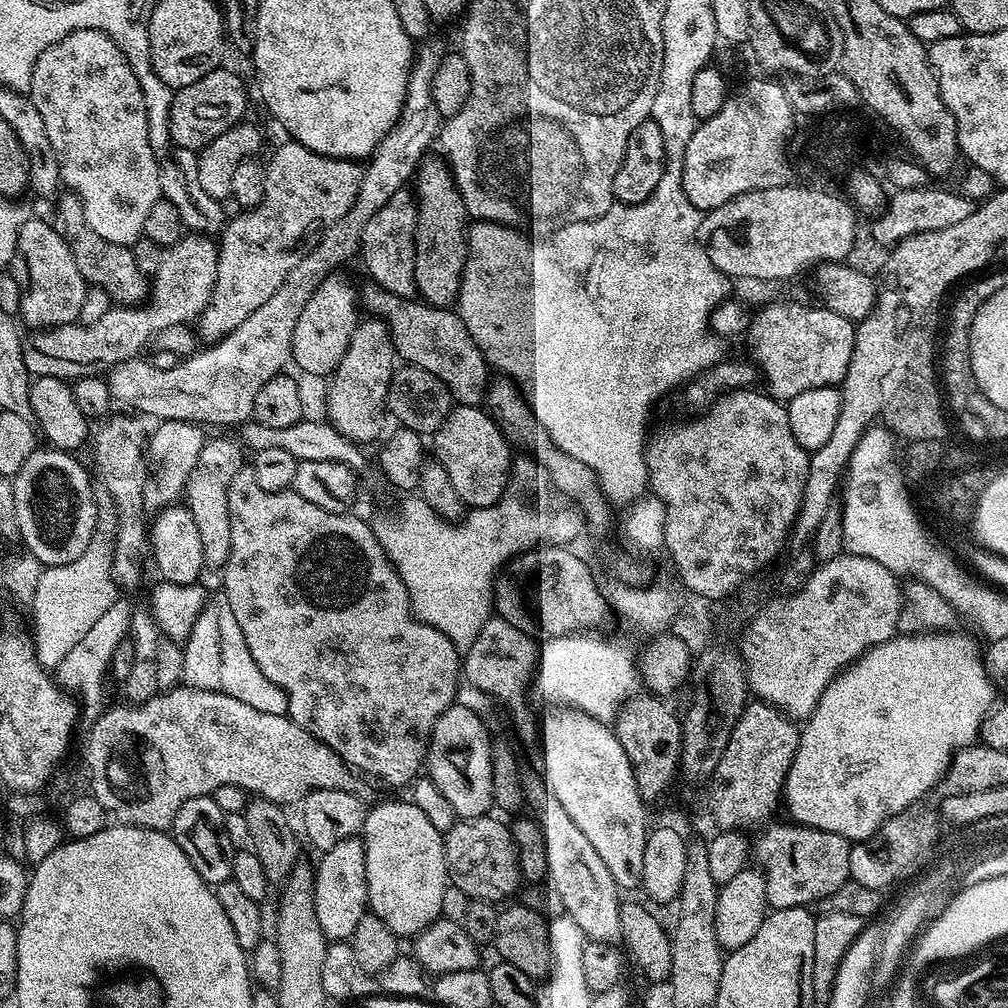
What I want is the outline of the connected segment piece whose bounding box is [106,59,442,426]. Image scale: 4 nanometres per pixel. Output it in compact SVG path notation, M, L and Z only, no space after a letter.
M417 59L412 71L408 74L408 89L402 102L402 110L394 122L394 126L382 138L382 142L363 165L362 182L358 186L358 198L354 198L354 206L338 218L322 234L322 238L286 274L286 282L274 290L274 295L258 310L238 326L226 339L216 344L201 347L190 356L177 359L169 368L159 368L145 358L127 360L121 364L111 365L106 379L110 386L110 394L117 405L125 404L125 409L139 414L141 417L153 416L153 421L181 420L187 424L236 424L243 425L253 419L254 398L258 398L258 390L270 382L270 378L281 375L284 367L289 367L292 358L292 339L294 326L298 326L298 317L306 302L310 302L310 294L318 290L318 286L327 276L333 275L360 250L362 230L366 230L366 222L394 198L394 194L405 191L406 185L413 179L420 159L426 154L431 142L437 139L442 123L439 110L434 106L432 98L432 75L436 64Z

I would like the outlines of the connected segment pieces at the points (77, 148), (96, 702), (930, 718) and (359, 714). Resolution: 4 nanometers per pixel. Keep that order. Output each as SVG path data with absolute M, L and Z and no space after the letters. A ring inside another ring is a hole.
M74 30L66 38L59 40L54 46L40 55L38 62L34 62L32 67L32 87L30 89L31 100L38 108L42 116L43 125L46 126L46 134L49 136L50 146L53 147L57 156L57 164L60 167L60 178L63 187L67 191L73 192L80 199L80 205L84 211L84 217L88 223L88 228L98 234L98 238L106 238L106 242L131 246L142 239L146 218L150 215L150 209L154 207L154 202L162 199L160 190L160 164L156 161L154 150L150 146L150 130L146 122L146 102L144 101L144 91L130 66L130 62L118 50L118 46L102 30Z
M118 598L110 608L100 617L99 621L87 631L85 637L64 656L56 667L56 680L60 686L71 693L77 694L80 703L80 718L86 724L96 721L103 711L102 686L103 676L109 673L114 651L118 643L129 637L132 628L132 615L134 607L126 601L129 599Z
M941 630L937 632L918 632L915 634L897 634L892 639L882 642L878 646L863 652L860 657L853 660L847 668L841 670L835 678L828 683L826 690L818 698L814 710L808 719L803 721L800 733L800 745L796 751L794 762L784 779L783 803L788 803L788 812L793 821L804 825L805 828L817 828L830 834L838 834L850 842L863 842L868 840L882 825L894 814L906 810L912 804L923 801L928 791L939 785L944 772L950 766L954 753L977 743L980 734L980 723L992 711L992 688L994 681L984 668L984 658L981 645L976 645L975 635L967 636L964 632L956 630Z
M245 466L234 474L234 482L230 482L228 491L230 506L230 558L222 569L224 575L223 599L228 601L234 614L234 622L238 622L238 630L242 630L242 638L246 642L248 652L258 662L258 670L276 688L284 691L288 701L286 715L298 722L302 730L314 734L330 750L334 750L349 766L367 774L377 776L388 784L411 785L417 779L416 771L423 769L428 754L428 739L432 737L434 722L457 699L456 683L462 680L462 656L456 644L450 642L440 630L434 630L429 624L423 624L412 615L412 607L408 603L408 591L396 568L388 561L384 547L376 541L376 533L366 519L359 520L348 512L331 512L322 510L322 506L314 506L314 502L306 502L297 492L271 492L258 486L258 478L254 478L254 470Z

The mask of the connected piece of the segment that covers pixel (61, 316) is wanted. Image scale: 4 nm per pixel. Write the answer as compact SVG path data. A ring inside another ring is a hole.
M25 219L18 234L16 257L10 271L22 290L19 319L32 330L61 328L64 324L75 324L80 319L82 298L86 298L89 285L74 262L70 246L45 220Z

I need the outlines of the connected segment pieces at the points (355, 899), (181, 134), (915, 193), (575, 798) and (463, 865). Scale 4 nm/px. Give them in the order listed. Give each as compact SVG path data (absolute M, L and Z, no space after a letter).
M353 838L338 842L338 846L323 853L319 859L320 865L317 863L314 868L316 885L312 891L314 910L318 914L318 926L322 926L329 941L351 941L354 926L358 926L358 918L362 918L369 911L364 841Z
M227 66L215 68L206 78L198 78L198 82L190 82L190 86L175 89L170 106L168 133L172 135L175 147L181 150L199 150L214 142L218 134L230 130L235 124L245 119L244 111L248 108L248 92L244 89L244 80L236 72L231 72Z
M929 186L926 188L901 188L887 197L882 211L875 217L870 227L873 241L880 246L895 246L908 236L926 230L946 230L946 226L955 226L966 219L976 209L977 201L966 198L959 190L947 192L944 188Z
M556 706L553 712L542 716L539 725L539 747L544 747L544 768L542 775L548 792L562 807L571 820L578 825L578 830L586 834L590 846L598 850L598 858L606 862L606 870L614 874L614 882L621 890L637 887L643 878L643 850L650 831L646 801L638 794L638 786L634 782L634 770L626 758L626 750L622 750L622 742L618 742L615 731L605 721L596 720L590 714L580 712L569 706Z
M494 816L457 819L449 832L443 833L444 857L448 863L451 887L465 892L469 900L501 902L507 896L515 897L522 884L512 829L507 823L504 825L502 821L495 820Z

